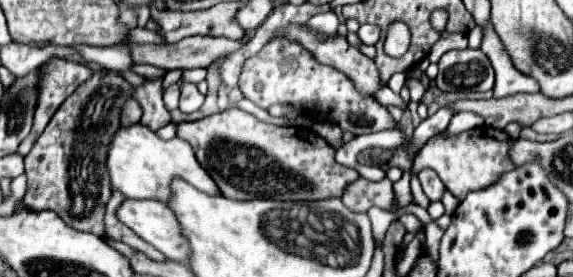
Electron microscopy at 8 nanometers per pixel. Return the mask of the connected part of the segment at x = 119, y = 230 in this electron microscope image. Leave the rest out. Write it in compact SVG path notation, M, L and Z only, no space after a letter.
M116 189L112 191L112 197L110 197L108 205L106 205L106 215L104 215L104 231L106 231L106 235L108 235L110 239L114 239L114 241L122 241L122 243L130 245L132 249L142 251L144 255L148 255L148 257L154 259L154 261L164 261L166 257L164 257L158 249L154 249L154 247L148 245L144 239L140 239L132 229L128 229L126 225L122 225L120 219L116 217L116 209L118 209L118 205L122 205L124 199L126 199L126 197L124 197L120 191L116 191Z

